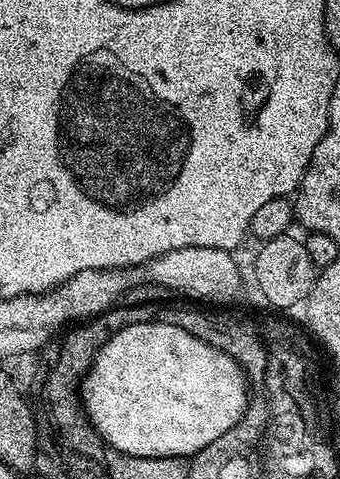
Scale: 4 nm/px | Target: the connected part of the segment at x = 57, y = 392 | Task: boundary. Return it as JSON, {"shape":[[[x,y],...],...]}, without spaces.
{"shape":[[[121,304],[109,308],[105,312],[94,316],[89,321],[77,325],[77,330],[73,336],[69,336],[65,349],[63,351],[63,358],[59,360],[59,366],[55,370],[55,374],[51,376],[49,384],[47,384],[47,408],[53,412],[53,418],[63,424],[65,430],[71,428],[82,428],[82,430],[75,430],[81,432],[83,439],[87,444],[92,443],[96,439],[96,432],[93,431],[88,416],[79,414],[75,400],[73,400],[73,386],[75,386],[75,378],[79,376],[79,372],[87,372],[89,365],[92,363],[95,353],[103,345],[106,344],[109,337],[118,333],[122,328],[128,325],[143,324],[152,319],[150,310],[146,305],[129,306],[129,312],[121,312]]]}

